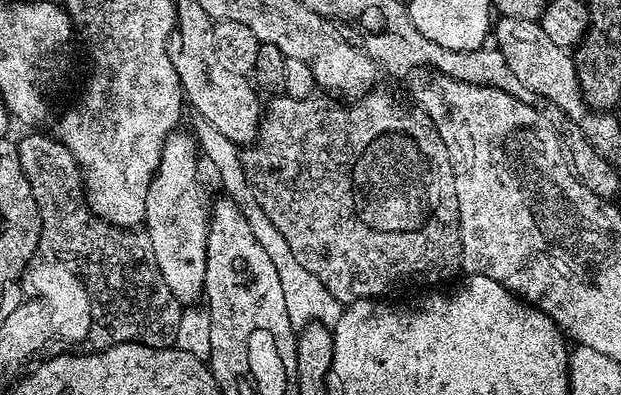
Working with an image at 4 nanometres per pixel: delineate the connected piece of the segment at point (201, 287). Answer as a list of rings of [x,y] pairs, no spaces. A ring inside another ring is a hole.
[[[176,131],[166,139],[161,163],[149,185],[144,223],[148,227],[155,268],[161,271],[173,297],[184,307],[190,307],[205,294],[209,218],[198,184],[198,153],[194,151],[193,141],[181,133]]]

